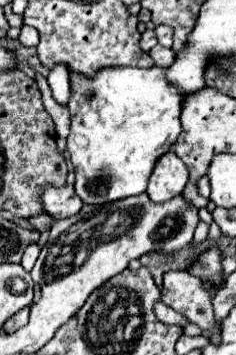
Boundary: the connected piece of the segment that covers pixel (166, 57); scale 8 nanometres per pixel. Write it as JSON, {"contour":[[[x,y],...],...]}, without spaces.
{"contour":[[[156,45],[156,47],[152,47],[154,51],[150,53],[148,51],[148,55],[154,59],[154,63],[158,65],[158,67],[168,67],[168,65],[172,65],[172,61],[174,61],[174,51],[172,49],[166,49],[166,47],[162,47],[162,45]]]}

